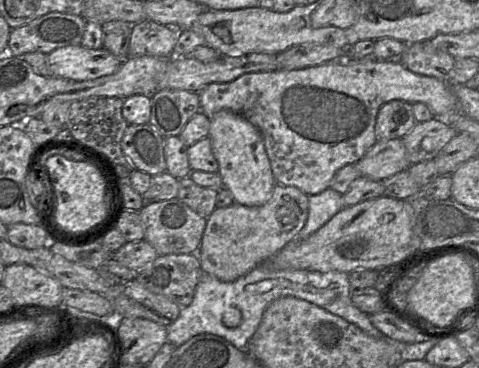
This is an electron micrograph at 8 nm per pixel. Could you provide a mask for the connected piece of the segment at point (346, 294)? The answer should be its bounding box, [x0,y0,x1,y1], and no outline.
[167,264,384,350]

